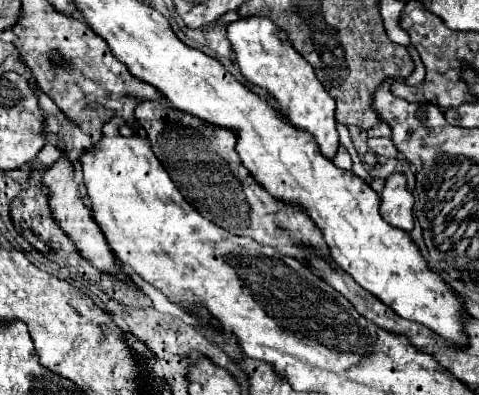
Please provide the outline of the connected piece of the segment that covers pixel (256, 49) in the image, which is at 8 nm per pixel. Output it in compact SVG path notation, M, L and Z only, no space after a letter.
M249 16L227 24L227 38L231 42L235 62L247 82L269 90L269 94L279 100L289 122L313 134L321 152L327 158L333 158L339 146L335 130L335 100L327 94L311 64L293 48L287 34L283 34L283 30L279 30L279 26L269 18Z

